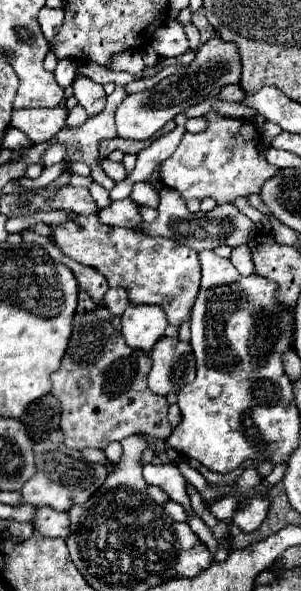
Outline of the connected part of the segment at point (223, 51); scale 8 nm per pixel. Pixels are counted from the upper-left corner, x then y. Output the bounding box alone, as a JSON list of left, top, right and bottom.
[116,38,240,140]

